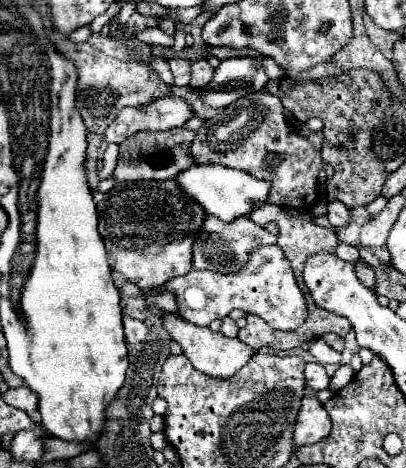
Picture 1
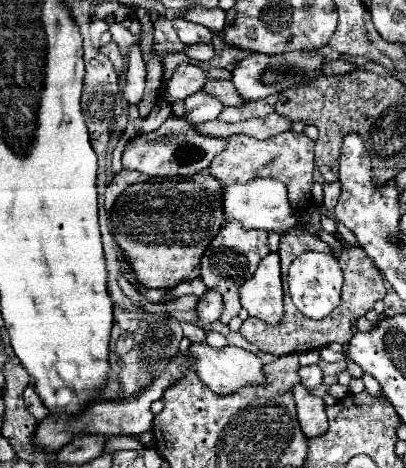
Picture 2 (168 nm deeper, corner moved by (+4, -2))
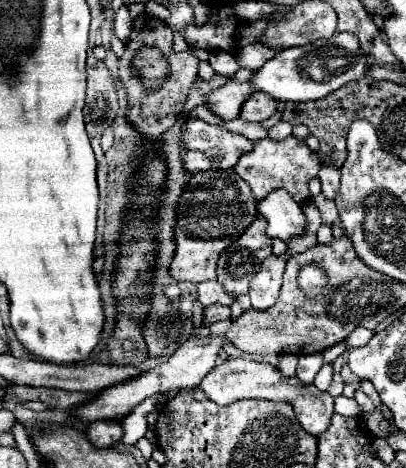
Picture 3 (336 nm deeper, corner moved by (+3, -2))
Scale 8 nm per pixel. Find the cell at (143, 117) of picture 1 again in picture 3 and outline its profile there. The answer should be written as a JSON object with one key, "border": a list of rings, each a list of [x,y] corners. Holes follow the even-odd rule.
{"border":[[[229,81],[221,89],[213,91],[209,97],[207,107],[217,113],[221,119],[237,119],[243,103],[255,93],[255,89],[249,83],[235,83]]]}

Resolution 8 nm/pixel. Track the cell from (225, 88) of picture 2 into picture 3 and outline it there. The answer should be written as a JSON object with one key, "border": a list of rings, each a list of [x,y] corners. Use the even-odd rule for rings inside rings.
{"border":[[[255,93],[241,109],[241,119],[243,121],[265,121],[269,119],[273,113],[277,111],[277,101],[271,99],[271,95],[263,95],[261,93]]]}

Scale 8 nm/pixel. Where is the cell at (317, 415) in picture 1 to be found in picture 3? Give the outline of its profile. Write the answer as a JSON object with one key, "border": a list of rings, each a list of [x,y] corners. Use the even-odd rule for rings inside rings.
{"border":[[[227,359],[223,365],[217,365],[211,369],[211,373],[201,381],[199,385],[207,399],[219,405],[231,405],[241,399],[269,399],[269,401],[287,401],[301,427],[311,433],[319,435],[329,427],[329,421],[333,417],[333,397],[329,393],[319,391],[313,383],[299,383],[297,377],[283,377],[279,369],[267,365],[267,363],[255,363],[247,359]]]}

